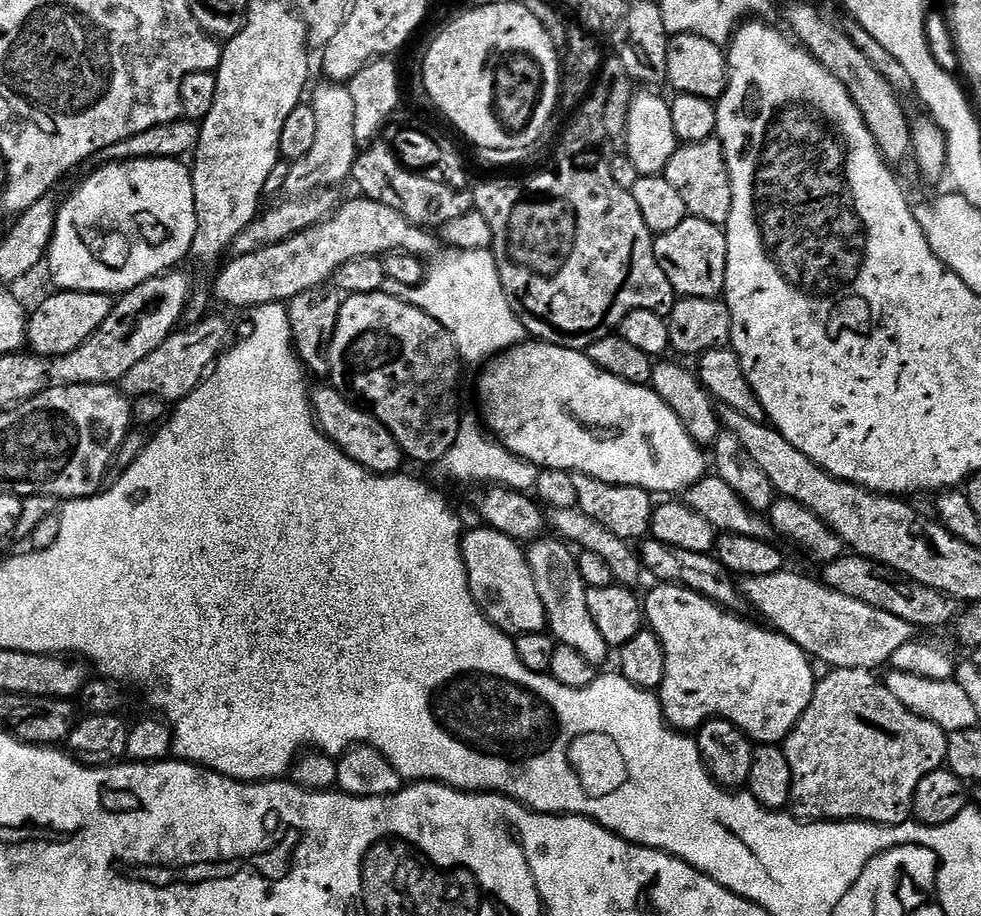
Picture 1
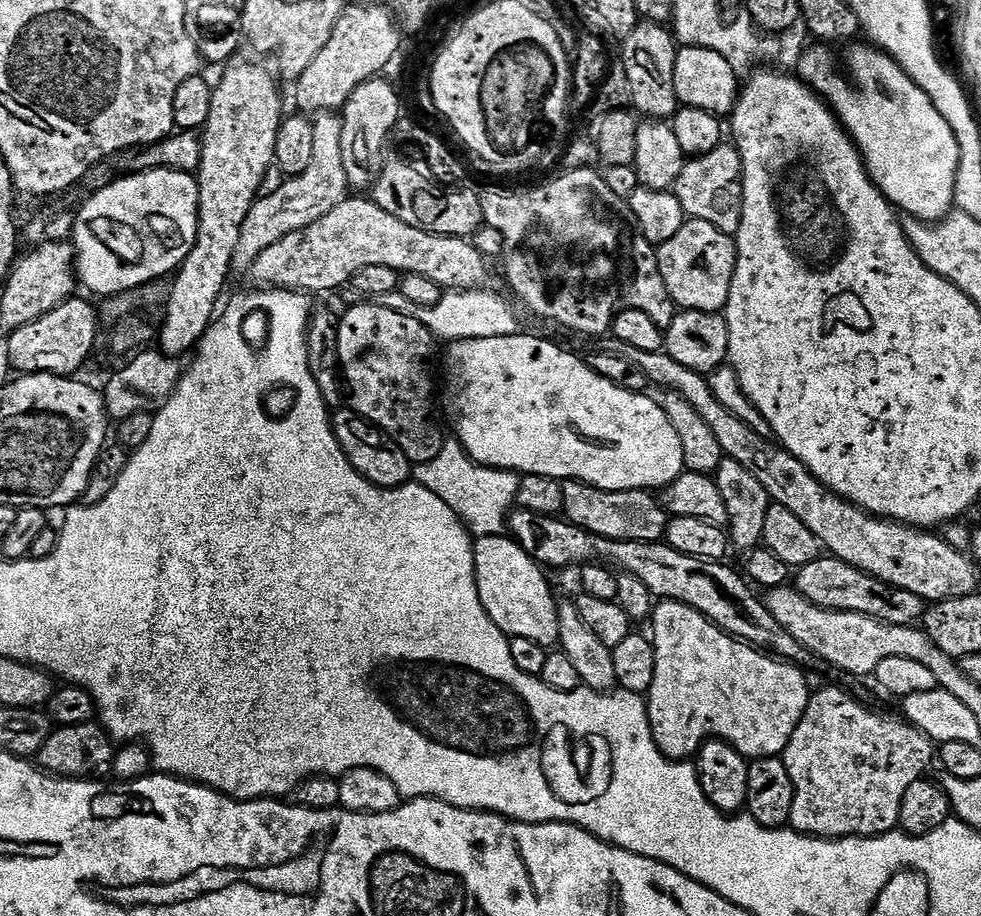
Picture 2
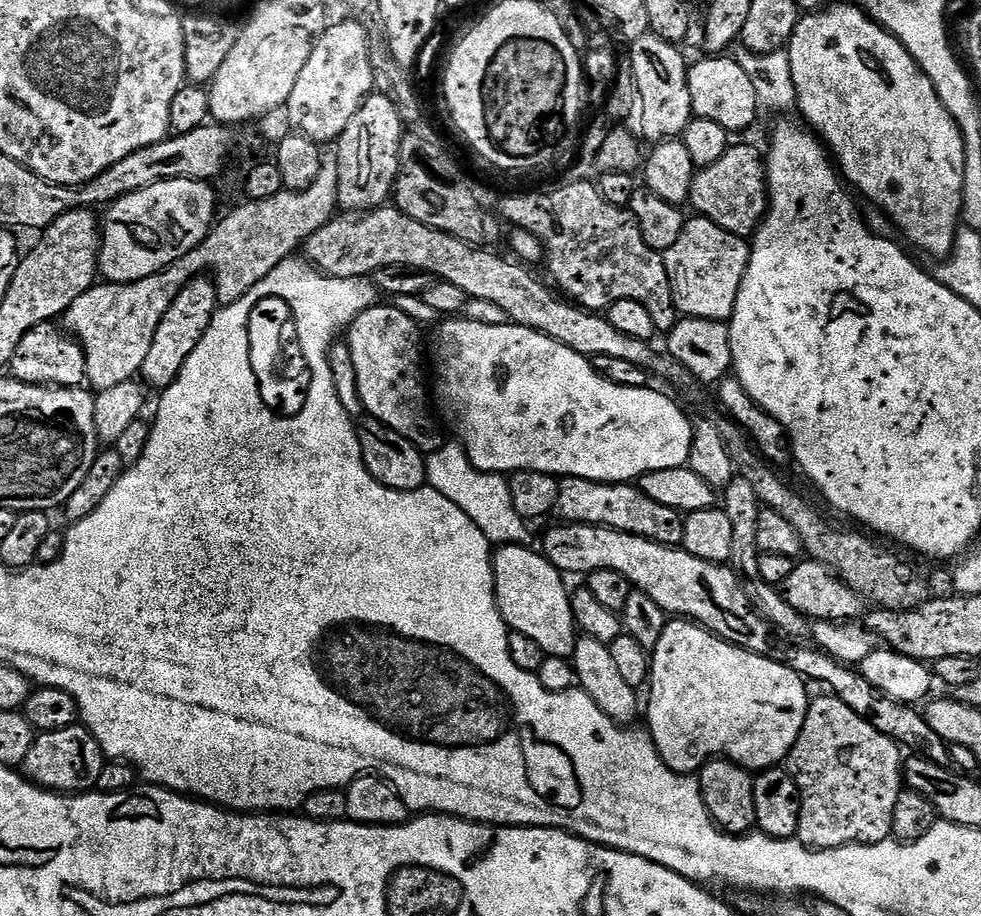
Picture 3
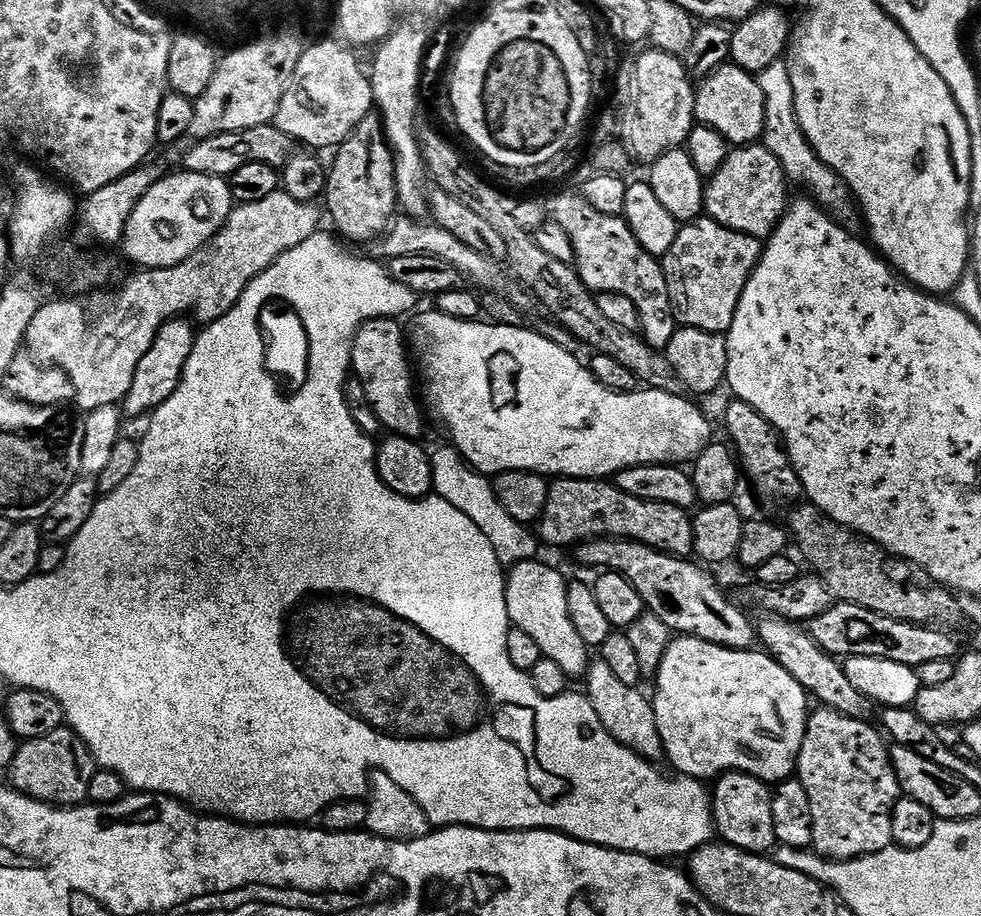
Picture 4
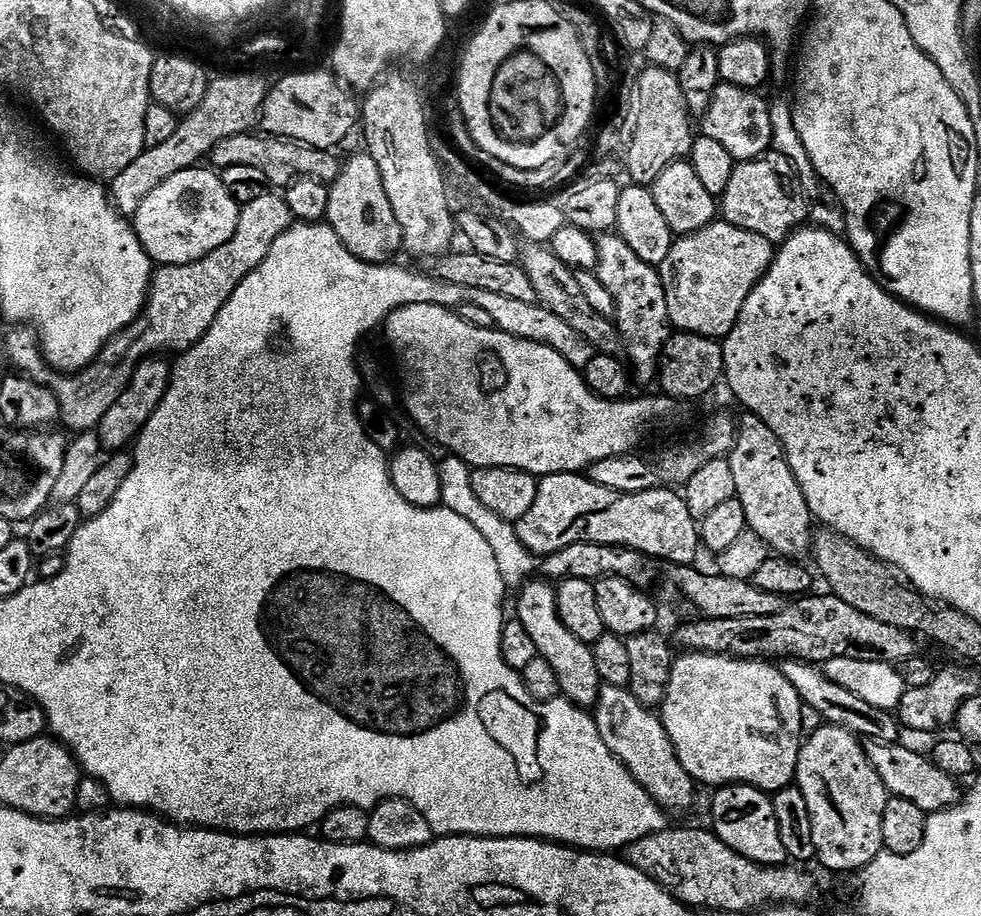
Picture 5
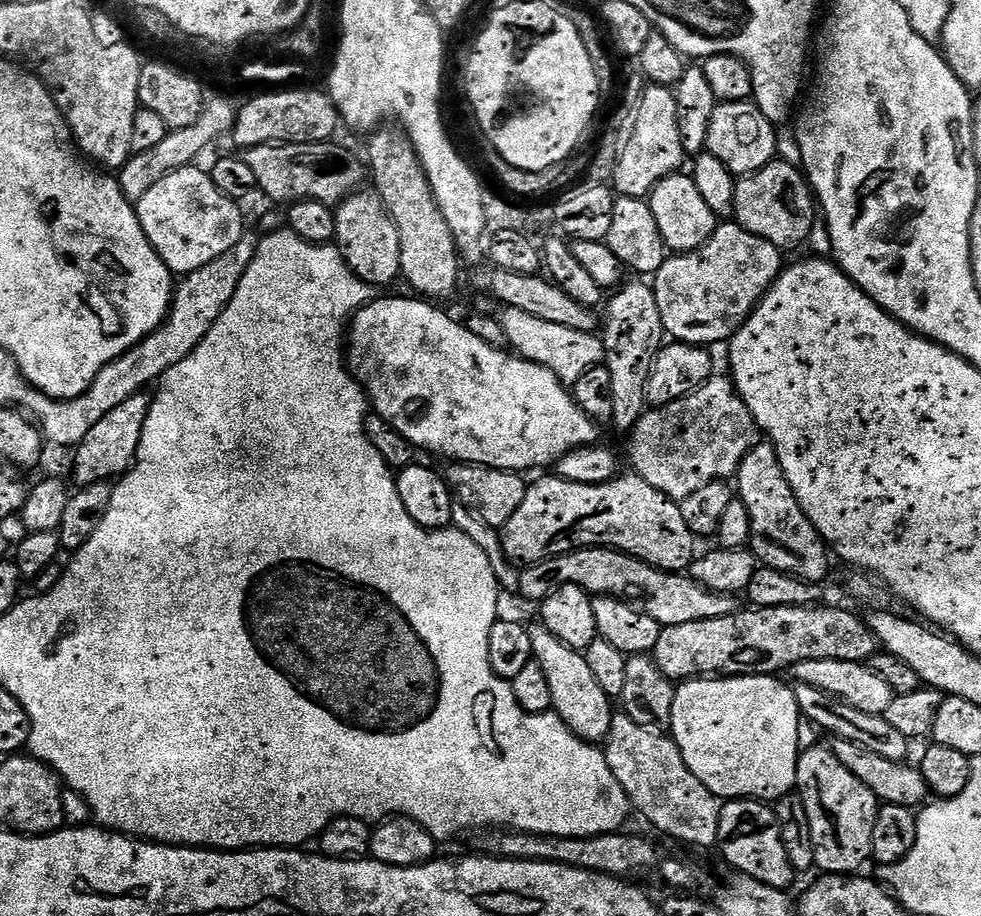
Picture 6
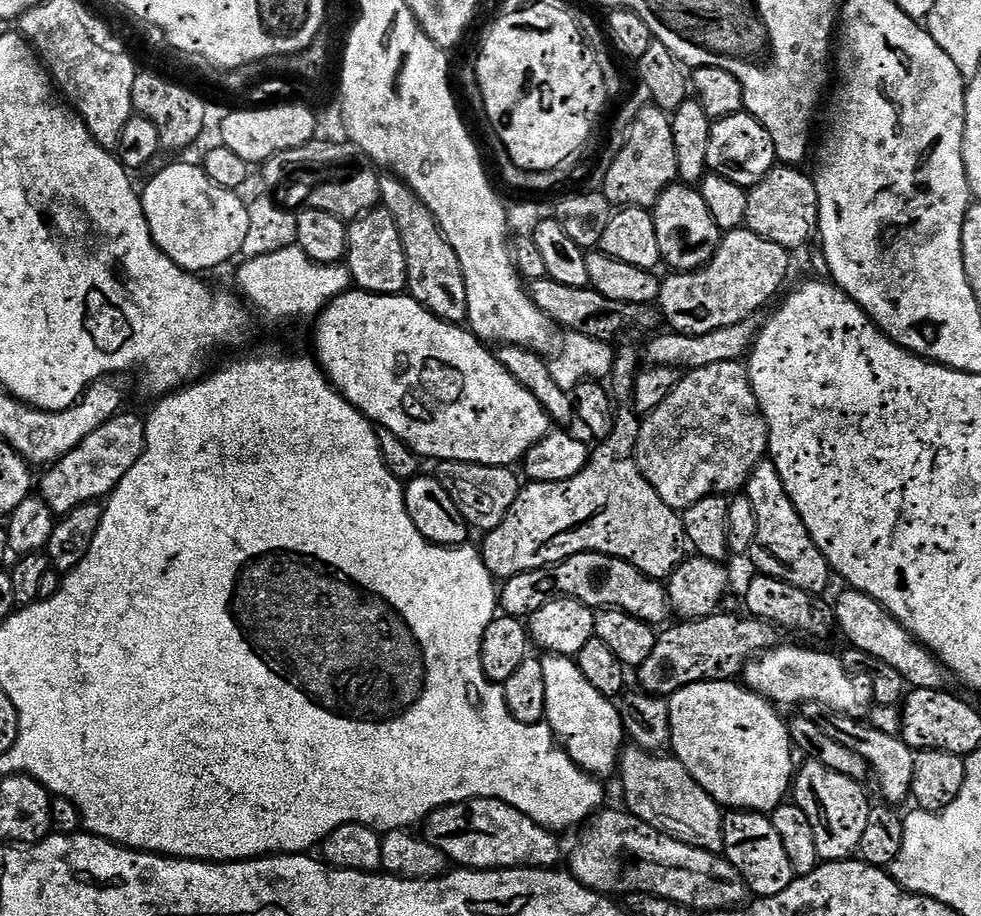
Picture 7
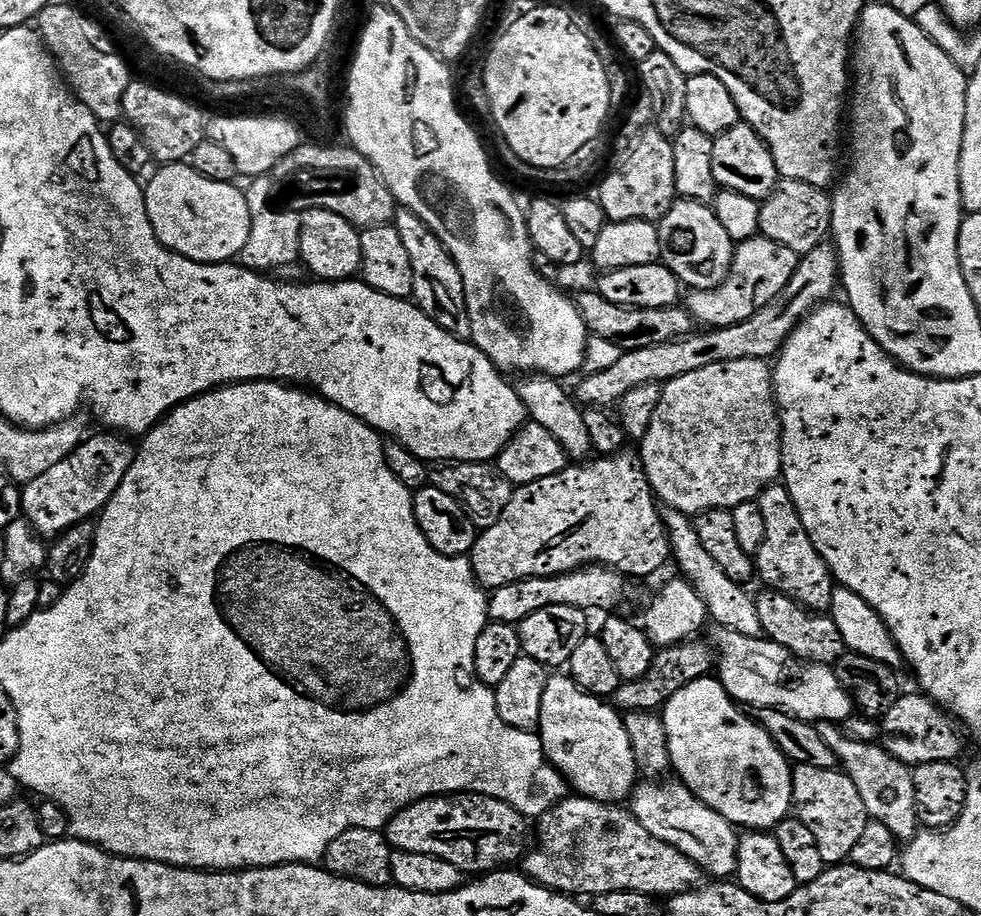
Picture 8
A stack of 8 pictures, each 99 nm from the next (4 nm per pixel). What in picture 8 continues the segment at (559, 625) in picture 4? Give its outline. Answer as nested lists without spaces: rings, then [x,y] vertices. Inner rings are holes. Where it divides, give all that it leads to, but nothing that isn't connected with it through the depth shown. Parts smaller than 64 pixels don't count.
[[[567,674],[549,675],[546,694],[542,694],[542,718],[538,735],[548,760],[555,765],[573,793],[582,795],[587,800],[615,805],[631,797],[638,783],[634,746],[630,746],[630,734],[626,734],[623,715],[607,699],[581,692],[580,687]]]

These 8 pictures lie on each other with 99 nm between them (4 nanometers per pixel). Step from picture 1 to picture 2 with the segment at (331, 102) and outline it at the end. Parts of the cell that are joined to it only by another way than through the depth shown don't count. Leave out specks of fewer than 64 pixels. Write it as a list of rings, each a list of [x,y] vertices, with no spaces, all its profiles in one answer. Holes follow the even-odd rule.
[[[320,114],[315,117],[314,123],[314,162],[310,162],[310,167],[301,176],[285,179],[282,190],[269,196],[260,196],[246,222],[240,227],[240,244],[232,259],[232,267],[237,273],[247,273],[262,250],[274,246],[274,242],[282,242],[286,234],[294,234],[294,230],[302,230],[302,226],[318,222],[322,214],[330,214],[330,210],[334,210],[334,206],[338,206],[338,202],[349,195],[350,185],[342,158],[341,117],[336,114]]]

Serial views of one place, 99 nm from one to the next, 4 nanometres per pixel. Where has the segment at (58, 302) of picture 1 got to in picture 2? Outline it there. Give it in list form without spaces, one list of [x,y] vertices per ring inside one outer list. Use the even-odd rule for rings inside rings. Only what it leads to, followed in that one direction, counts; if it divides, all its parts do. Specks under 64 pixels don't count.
[[[76,299],[63,300],[54,310],[42,314],[42,318],[26,322],[26,326],[15,328],[7,337],[8,360],[17,368],[17,373],[45,372],[55,376],[75,377],[79,373],[76,371],[91,358],[102,320],[97,305],[95,308],[88,300]]]

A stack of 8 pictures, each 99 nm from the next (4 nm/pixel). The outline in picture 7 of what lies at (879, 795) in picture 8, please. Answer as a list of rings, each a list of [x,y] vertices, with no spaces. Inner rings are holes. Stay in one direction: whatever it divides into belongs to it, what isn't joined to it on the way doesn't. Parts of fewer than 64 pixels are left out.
[[[810,702],[803,705],[802,714],[818,725],[834,742],[842,742],[842,746],[850,746],[868,764],[869,769],[880,779],[880,792],[885,796],[887,803],[892,806],[900,806],[904,799],[908,800],[912,795],[912,779],[914,778],[914,766],[917,753],[900,736],[882,734],[874,725],[864,720],[855,720],[849,716],[843,716],[838,710],[830,710],[830,706]]]

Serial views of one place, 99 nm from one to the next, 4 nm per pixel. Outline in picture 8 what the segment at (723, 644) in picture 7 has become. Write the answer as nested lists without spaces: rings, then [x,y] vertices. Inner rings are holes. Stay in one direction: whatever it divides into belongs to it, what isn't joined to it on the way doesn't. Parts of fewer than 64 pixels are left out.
[[[693,638],[669,648],[659,649],[650,670],[646,670],[646,674],[642,674],[636,680],[625,680],[620,683],[614,697],[615,707],[621,713],[638,710],[655,712],[663,709],[664,703],[674,694],[678,694],[682,686],[690,686],[690,682],[709,675],[717,667],[718,656],[711,643],[710,645],[703,644],[702,641],[703,639]]]

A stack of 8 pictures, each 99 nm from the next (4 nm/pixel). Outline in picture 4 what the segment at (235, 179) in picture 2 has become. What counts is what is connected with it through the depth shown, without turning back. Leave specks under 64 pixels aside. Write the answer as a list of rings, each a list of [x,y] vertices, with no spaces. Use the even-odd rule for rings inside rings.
[[[188,318],[167,320],[161,326],[150,350],[146,350],[142,362],[138,362],[134,382],[122,401],[122,412],[125,417],[144,415],[147,417],[155,408],[162,406],[162,402],[166,402],[166,398],[170,398],[174,390],[178,390],[178,382],[186,370],[186,362],[194,350],[197,335],[193,321]]]

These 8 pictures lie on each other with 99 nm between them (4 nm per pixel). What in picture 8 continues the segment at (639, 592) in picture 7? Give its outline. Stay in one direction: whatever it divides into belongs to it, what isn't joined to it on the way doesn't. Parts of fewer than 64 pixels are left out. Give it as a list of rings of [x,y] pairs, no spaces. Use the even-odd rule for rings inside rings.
[[[589,564],[574,572],[563,572],[557,576],[535,576],[510,582],[506,586],[491,589],[488,596],[488,619],[497,624],[519,626],[534,610],[546,610],[546,606],[574,606],[585,610],[612,608],[624,596],[625,577],[614,568],[602,564]]]

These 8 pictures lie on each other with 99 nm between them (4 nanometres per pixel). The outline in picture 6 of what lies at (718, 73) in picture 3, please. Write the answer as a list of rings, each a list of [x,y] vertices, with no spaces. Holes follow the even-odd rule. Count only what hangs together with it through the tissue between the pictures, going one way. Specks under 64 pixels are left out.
[[[725,100],[717,103],[714,118],[710,118],[707,151],[726,162],[733,176],[749,176],[772,163],[777,155],[777,125],[765,118],[760,107],[752,100]]]

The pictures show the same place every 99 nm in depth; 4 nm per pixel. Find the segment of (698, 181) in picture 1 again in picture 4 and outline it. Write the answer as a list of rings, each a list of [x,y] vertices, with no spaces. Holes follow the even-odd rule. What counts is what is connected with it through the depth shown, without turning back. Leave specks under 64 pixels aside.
[[[763,143],[745,144],[731,149],[722,166],[707,181],[704,212],[722,226],[747,236],[767,238],[778,227],[788,210],[790,181],[782,162],[770,154]]]

